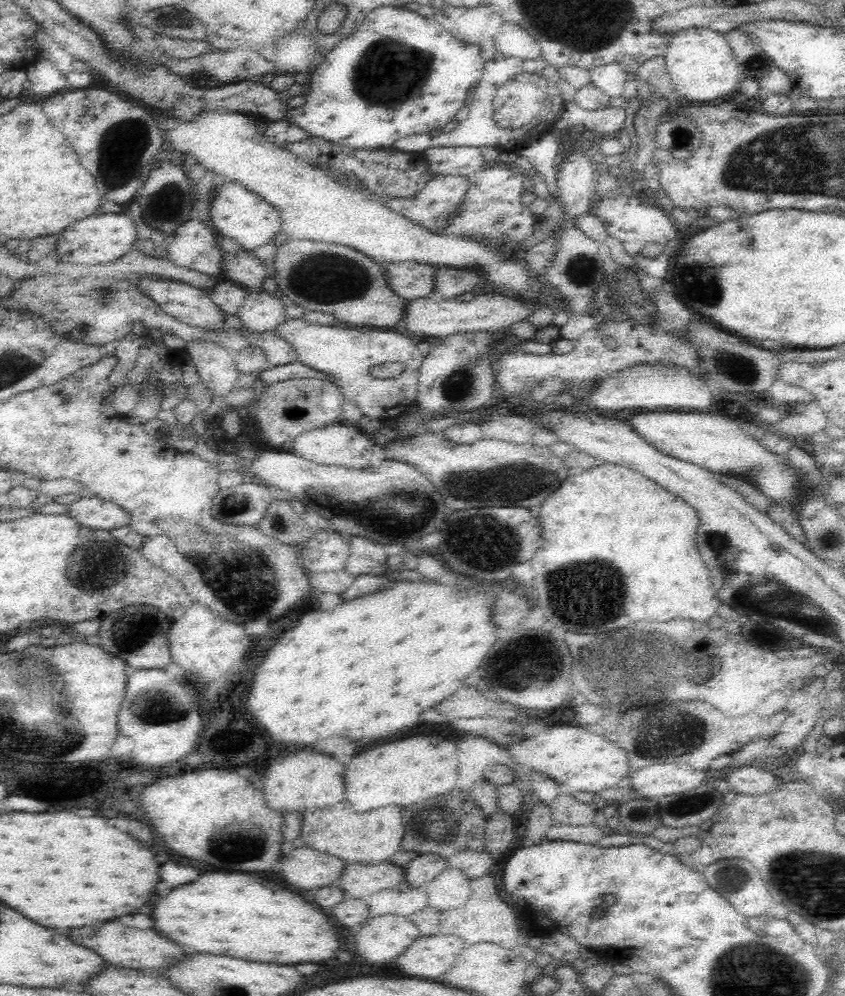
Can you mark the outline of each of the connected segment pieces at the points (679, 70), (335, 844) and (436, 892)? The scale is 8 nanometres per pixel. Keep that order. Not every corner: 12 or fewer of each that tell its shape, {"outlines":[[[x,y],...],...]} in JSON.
{"outlines":[[[687,28],[664,57],[681,102],[737,96],[724,33]],[[402,808],[304,812],[298,844],[346,863],[401,858]],[[447,867],[424,888],[428,906],[464,906],[471,879]]]}

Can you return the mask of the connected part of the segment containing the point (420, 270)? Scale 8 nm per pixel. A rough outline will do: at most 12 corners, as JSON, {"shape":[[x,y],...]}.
{"shape":[[389,263],[389,286],[408,300],[433,296],[436,267]]}

